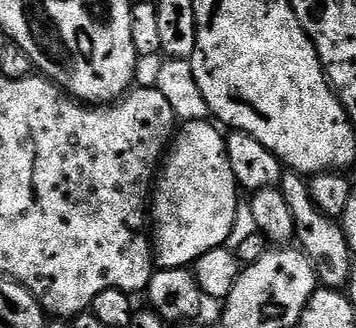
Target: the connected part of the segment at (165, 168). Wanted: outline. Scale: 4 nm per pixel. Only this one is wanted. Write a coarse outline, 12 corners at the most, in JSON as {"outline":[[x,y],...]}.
{"outline":[[176,131],[151,194],[160,269],[225,246],[239,187],[226,135]]}

